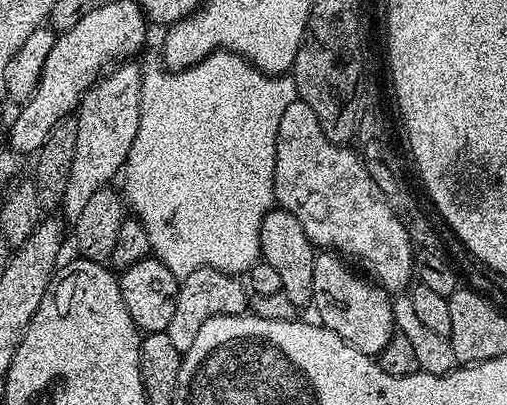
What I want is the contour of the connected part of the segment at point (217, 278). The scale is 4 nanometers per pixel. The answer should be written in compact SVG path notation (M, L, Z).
M199 268L191 272L187 277L180 279L177 287L177 304L175 316L171 318L167 333L171 336L171 344L182 352L193 349L195 336L199 336L199 330L207 320L215 316L235 316L244 314L249 310L249 299L251 295L246 283L240 277L219 272L215 268Z

